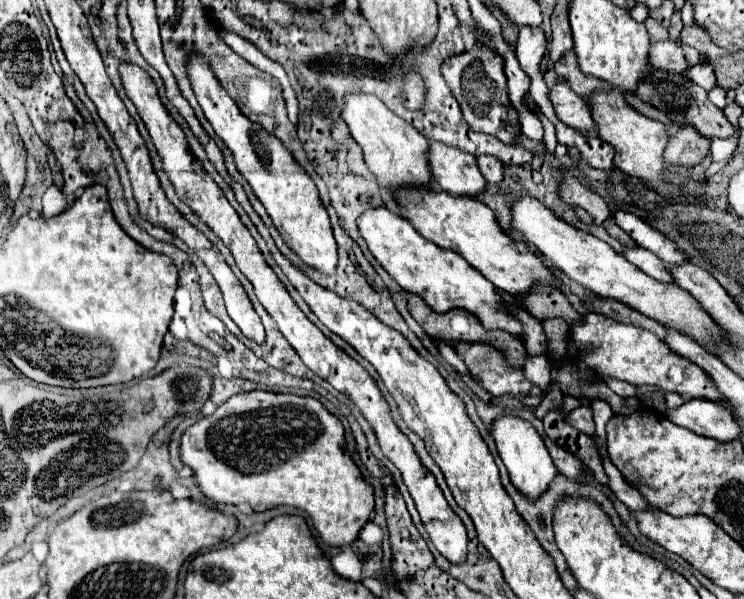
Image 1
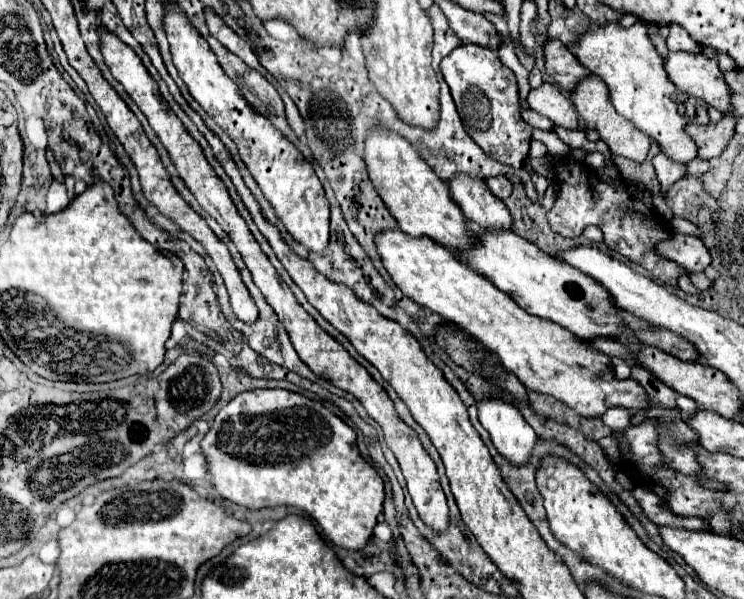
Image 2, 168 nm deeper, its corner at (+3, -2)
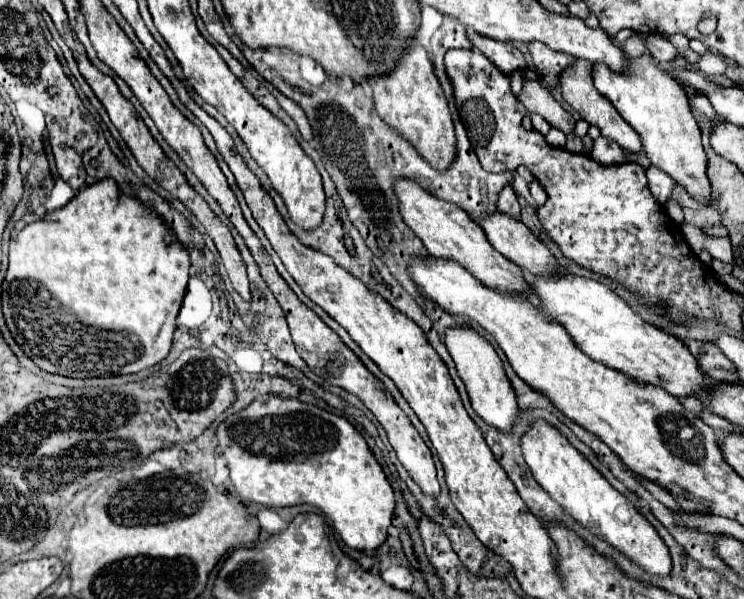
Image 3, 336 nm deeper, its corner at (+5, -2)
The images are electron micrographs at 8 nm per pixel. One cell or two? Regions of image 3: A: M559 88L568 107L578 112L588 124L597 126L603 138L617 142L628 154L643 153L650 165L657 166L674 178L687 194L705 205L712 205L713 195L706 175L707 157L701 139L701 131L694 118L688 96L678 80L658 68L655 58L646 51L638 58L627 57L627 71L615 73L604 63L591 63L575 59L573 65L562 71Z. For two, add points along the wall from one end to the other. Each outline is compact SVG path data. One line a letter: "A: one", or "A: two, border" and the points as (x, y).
A: two, border (593, 63), (591, 74), (593, 85), (639, 135), (643, 152)

